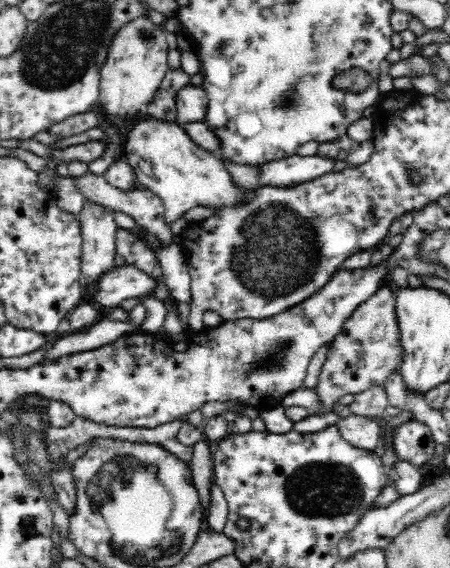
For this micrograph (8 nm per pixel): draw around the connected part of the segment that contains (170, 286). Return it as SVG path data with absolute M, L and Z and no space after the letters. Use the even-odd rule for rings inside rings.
M176 242L158 250L158 261L163 273L165 288L172 296L173 302L192 304L191 277L188 260L184 251Z

